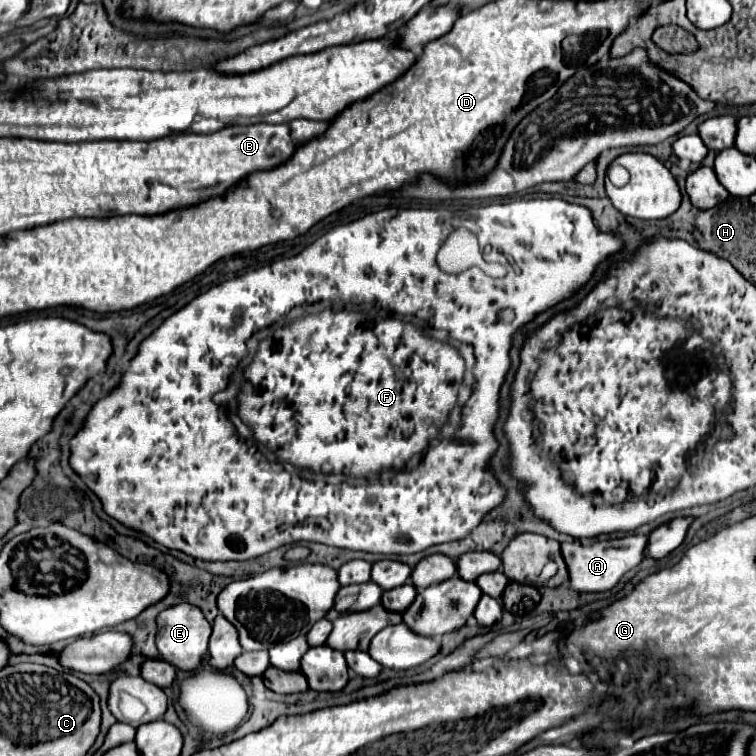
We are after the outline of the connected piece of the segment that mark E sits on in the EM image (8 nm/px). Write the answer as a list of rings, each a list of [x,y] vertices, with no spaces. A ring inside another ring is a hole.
[[[176,604],[156,618],[158,632],[156,632],[156,648],[160,658],[180,670],[194,670],[202,662],[202,654],[208,650],[208,638],[212,632],[210,622],[204,618],[202,610],[192,604]]]

